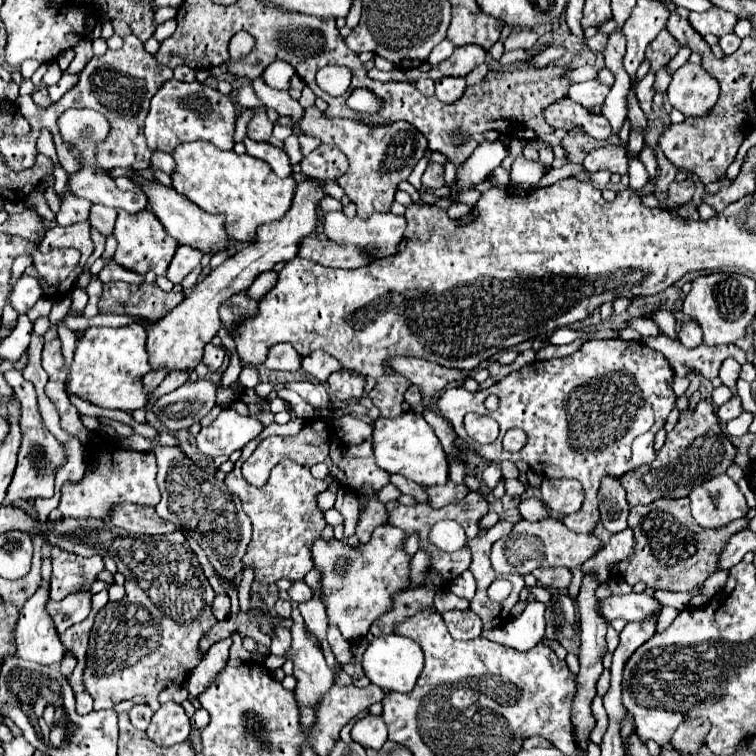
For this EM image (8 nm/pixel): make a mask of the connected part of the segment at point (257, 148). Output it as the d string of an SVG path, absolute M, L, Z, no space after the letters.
M245 138L243 142L245 142L245 146L247 146L247 154L251 154L253 158L259 158L259 160L265 160L279 178L291 176L289 156L287 156L283 150L279 150L279 148L273 146L273 144L253 142L253 140L249 140L249 138Z

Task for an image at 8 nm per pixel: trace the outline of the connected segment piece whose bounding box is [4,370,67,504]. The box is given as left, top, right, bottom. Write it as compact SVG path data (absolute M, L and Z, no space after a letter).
M11 370L5 372L5 380L13 388L17 398L21 400L21 432L23 432L23 442L19 450L19 460L17 468L13 474L13 480L9 484L5 502L13 504L15 500L37 500L37 498L51 498L53 496L53 486L55 486L55 472L65 464L65 450L59 444L59 440L45 428L39 408L37 408L37 396L35 388L31 382L23 378L21 372Z

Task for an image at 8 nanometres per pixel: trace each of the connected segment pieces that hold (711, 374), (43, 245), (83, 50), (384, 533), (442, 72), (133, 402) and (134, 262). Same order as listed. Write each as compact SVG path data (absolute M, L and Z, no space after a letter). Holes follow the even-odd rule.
M665 336L643 338L643 342L649 348L663 352L677 376L687 376L689 372L697 372L699 376L713 380L719 374L719 368L725 358L735 358L739 364L745 364L745 352L735 344L729 346L701 344L697 348L685 348L683 344L679 344L679 340L669 340Z
M77 222L71 226L55 226L45 232L45 238L39 242L39 250L49 252L51 248L77 248L81 252L79 268L87 262L93 252L93 242L89 236L89 222Z
M88 37L82 38L78 45L74 48L75 57L65 70L65 74L75 74L81 72L86 66L87 62L93 57L92 41Z
M383 524L373 530L373 536L359 550L339 540L317 540L313 544L313 562L323 572L323 602L327 604L329 624L339 626L345 640L353 642L369 632L375 618L393 608L391 596L409 588L409 556L401 550L405 532L395 526Z
M467 44L467 46L455 48L455 52L445 62L433 66L429 72L423 72L423 70L417 68L417 70L405 72L405 76L409 80L419 80L419 78L437 80L437 78L445 78L445 76L465 76L475 66L483 64L485 62L485 56L487 56L487 52L481 46Z
M141 324L127 328L87 328L73 356L69 378L65 382L67 394L75 394L99 408L115 408L133 412L147 404L141 378L151 370L147 362L147 332ZM131 382L131 384L127 384Z
M141 210L139 214L119 212L113 236L119 242L113 260L119 266L129 268L137 274L147 274L151 270L157 276L165 276L165 272L167 272L167 268L175 256L175 250L179 246L179 242L175 238L169 238L169 234L165 234L165 228L161 226L161 222L157 222L157 216L149 210Z

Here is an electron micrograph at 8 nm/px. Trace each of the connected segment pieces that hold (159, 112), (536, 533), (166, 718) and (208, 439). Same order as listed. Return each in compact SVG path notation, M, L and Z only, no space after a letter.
M167 80L151 100L151 110L145 120L145 138L151 150L173 152L183 142L207 140L221 150L231 150L235 146L235 104L229 96L223 96L215 88L199 82L179 82Z
M545 518L539 522L529 522L529 520L519 520L515 524L515 528L511 530L511 534L507 538L501 538L491 552L491 564L493 570L497 574L531 574L533 564L531 562L539 562L545 568L557 568L557 566L565 566L565 568L575 568L581 566L583 562L587 562L589 558L593 558L593 554L603 548L603 540L595 534L577 534L569 528L563 526L563 522L559 518Z
M165 702L153 714L151 724L147 728L147 736L159 746L171 746L183 742L189 736L187 730L189 730L189 718L183 706L177 702Z
M225 408L217 420L201 428L197 436L197 448L209 456L231 454L241 450L249 440L257 438L263 430L263 422L255 416L241 416L231 408Z

